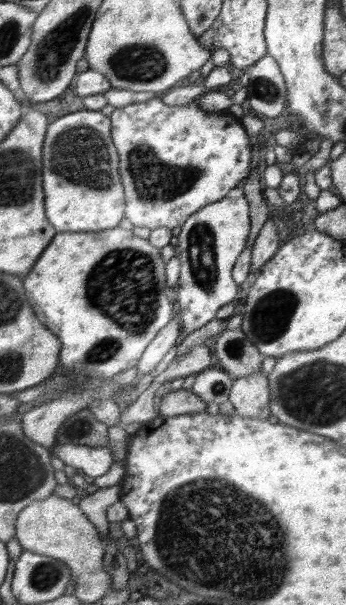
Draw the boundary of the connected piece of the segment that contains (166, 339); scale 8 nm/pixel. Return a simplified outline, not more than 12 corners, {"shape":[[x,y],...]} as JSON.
{"shape":[[176,313],[150,341],[137,362],[150,371],[170,352],[181,334]]}

